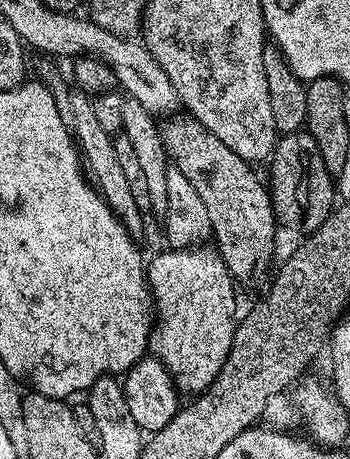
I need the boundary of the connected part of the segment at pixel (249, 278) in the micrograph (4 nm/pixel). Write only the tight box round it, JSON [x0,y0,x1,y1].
[162,116,277,287]

